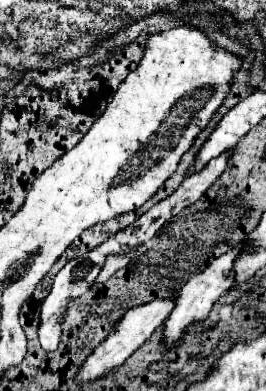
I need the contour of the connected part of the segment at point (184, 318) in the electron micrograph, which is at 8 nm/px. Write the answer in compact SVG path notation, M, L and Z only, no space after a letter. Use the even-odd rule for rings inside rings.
M237 244L235 248L231 248L229 252L225 252L223 256L215 258L201 274L193 276L177 294L175 298L175 308L171 312L171 316L165 320L165 340L167 344L173 344L173 342L179 342L183 330L193 324L193 322L201 322L207 318L213 302L217 302L217 298L221 298L229 288L235 286L235 276L233 276L233 260L241 254L241 248L243 244Z

